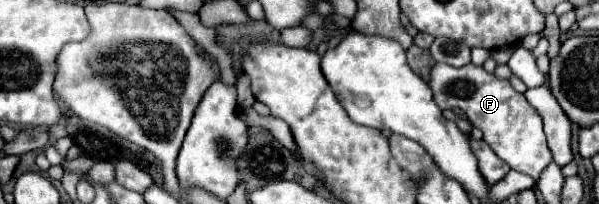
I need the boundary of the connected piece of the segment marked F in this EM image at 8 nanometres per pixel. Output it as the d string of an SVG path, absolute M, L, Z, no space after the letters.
M435 64L431 70L429 88L433 90L435 102L441 110L459 108L467 116L467 120L483 132L483 140L491 146L491 150L513 170L539 180L541 172L551 164L553 158L545 142L539 112L527 102L523 94L513 90L509 80L499 80L475 64L467 64L461 68Z

